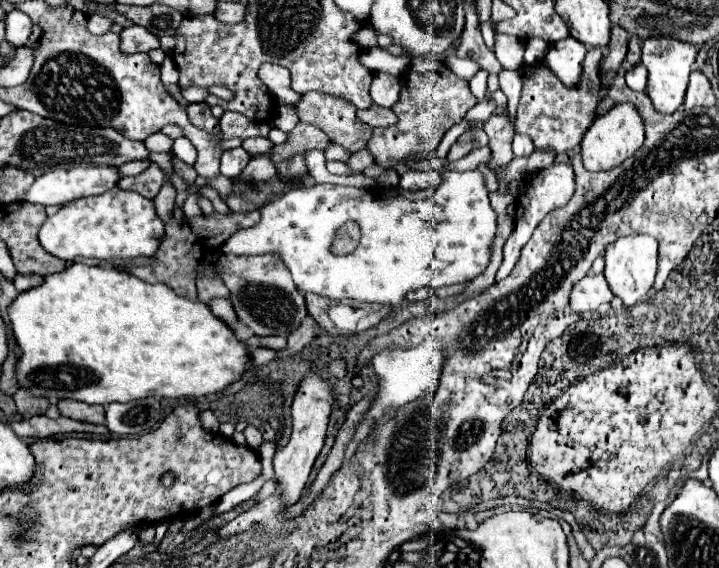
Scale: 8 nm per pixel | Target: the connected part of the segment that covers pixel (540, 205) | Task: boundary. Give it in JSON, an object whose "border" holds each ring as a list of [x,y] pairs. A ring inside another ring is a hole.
{"border":[[[552,164],[550,168],[538,170],[534,174],[534,178],[528,178],[528,190],[526,190],[526,194],[516,204],[514,232],[512,232],[512,236],[504,244],[504,262],[502,262],[502,266],[500,266],[498,274],[496,274],[496,280],[502,280],[504,276],[508,276],[508,272],[514,268],[514,264],[516,264],[516,260],[520,256],[522,246],[530,240],[534,228],[542,222],[542,218],[548,212],[552,212],[554,208],[564,206],[572,198],[572,192],[574,192],[574,172],[572,172],[570,164]]]}

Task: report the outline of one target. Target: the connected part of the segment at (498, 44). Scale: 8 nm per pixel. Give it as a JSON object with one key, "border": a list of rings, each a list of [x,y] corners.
{"border":[[[496,34],[494,36],[494,52],[506,70],[518,70],[524,62],[522,60],[524,44],[518,38],[512,38],[506,34]]]}

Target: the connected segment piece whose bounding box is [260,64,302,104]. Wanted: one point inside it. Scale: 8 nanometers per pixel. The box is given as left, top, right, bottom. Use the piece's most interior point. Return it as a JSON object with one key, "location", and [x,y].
{"location":[277,79]}

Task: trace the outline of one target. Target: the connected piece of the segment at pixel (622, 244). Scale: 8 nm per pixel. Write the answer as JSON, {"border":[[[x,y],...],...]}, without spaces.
{"border":[[[626,236],[626,238],[618,238],[616,242],[606,246],[604,276],[606,276],[606,282],[612,290],[612,294],[618,296],[624,302],[624,306],[634,306],[652,288],[654,276],[656,276],[656,266],[658,266],[656,256],[658,256],[658,244],[656,244],[656,238],[652,238],[652,236]]]}

